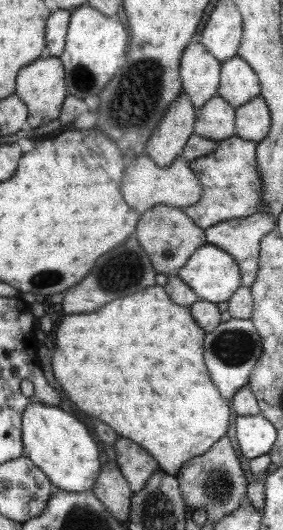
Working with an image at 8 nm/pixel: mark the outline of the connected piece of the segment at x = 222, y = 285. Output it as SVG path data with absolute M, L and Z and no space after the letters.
M213 244L203 245L177 276L189 284L201 300L214 304L231 300L243 286L236 258Z

